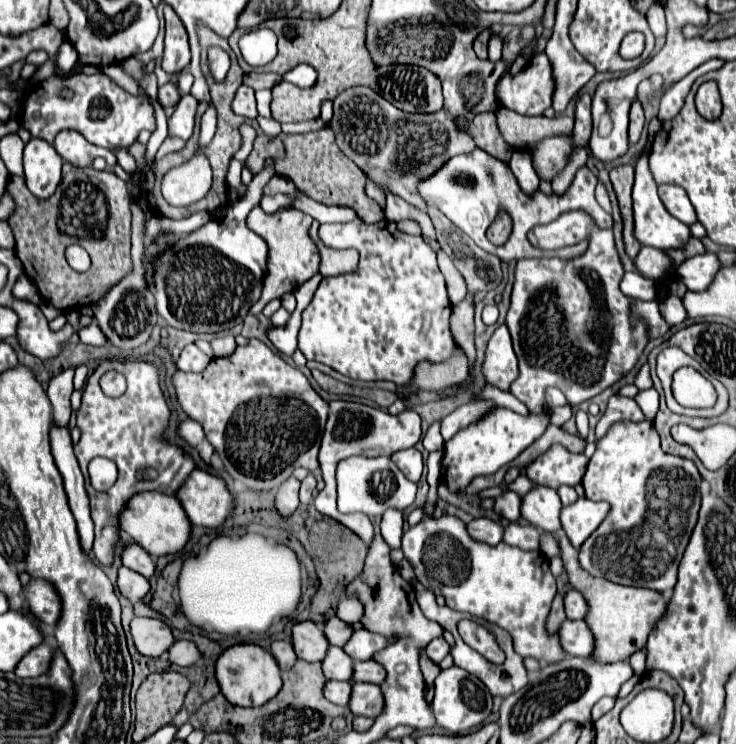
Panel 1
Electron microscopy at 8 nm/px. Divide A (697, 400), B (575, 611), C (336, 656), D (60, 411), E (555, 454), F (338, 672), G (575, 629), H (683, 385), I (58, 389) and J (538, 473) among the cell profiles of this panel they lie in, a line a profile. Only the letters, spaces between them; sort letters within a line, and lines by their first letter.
A H
B
C F
D I
E J
G

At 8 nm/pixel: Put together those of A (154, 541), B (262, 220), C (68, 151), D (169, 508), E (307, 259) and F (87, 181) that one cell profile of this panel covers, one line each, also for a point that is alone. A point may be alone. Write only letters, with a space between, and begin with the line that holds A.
A D
B E
C
F

